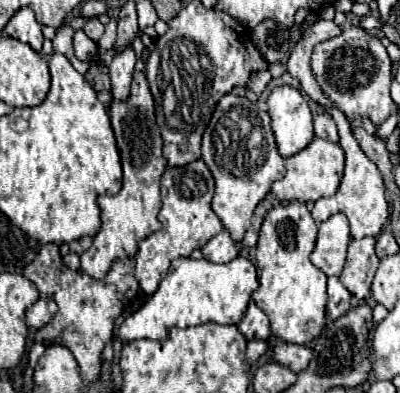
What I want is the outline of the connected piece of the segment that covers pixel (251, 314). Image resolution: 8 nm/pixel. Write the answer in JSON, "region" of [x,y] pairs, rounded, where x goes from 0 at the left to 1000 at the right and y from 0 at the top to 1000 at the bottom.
{"region":[[[628,763],[618,779],[613,804],[603,809],[603,819],[593,824],[593,835],[603,840],[603,850],[618,865],[663,865],[678,855],[678,824],[673,809],[663,804],[663,794]]]}

